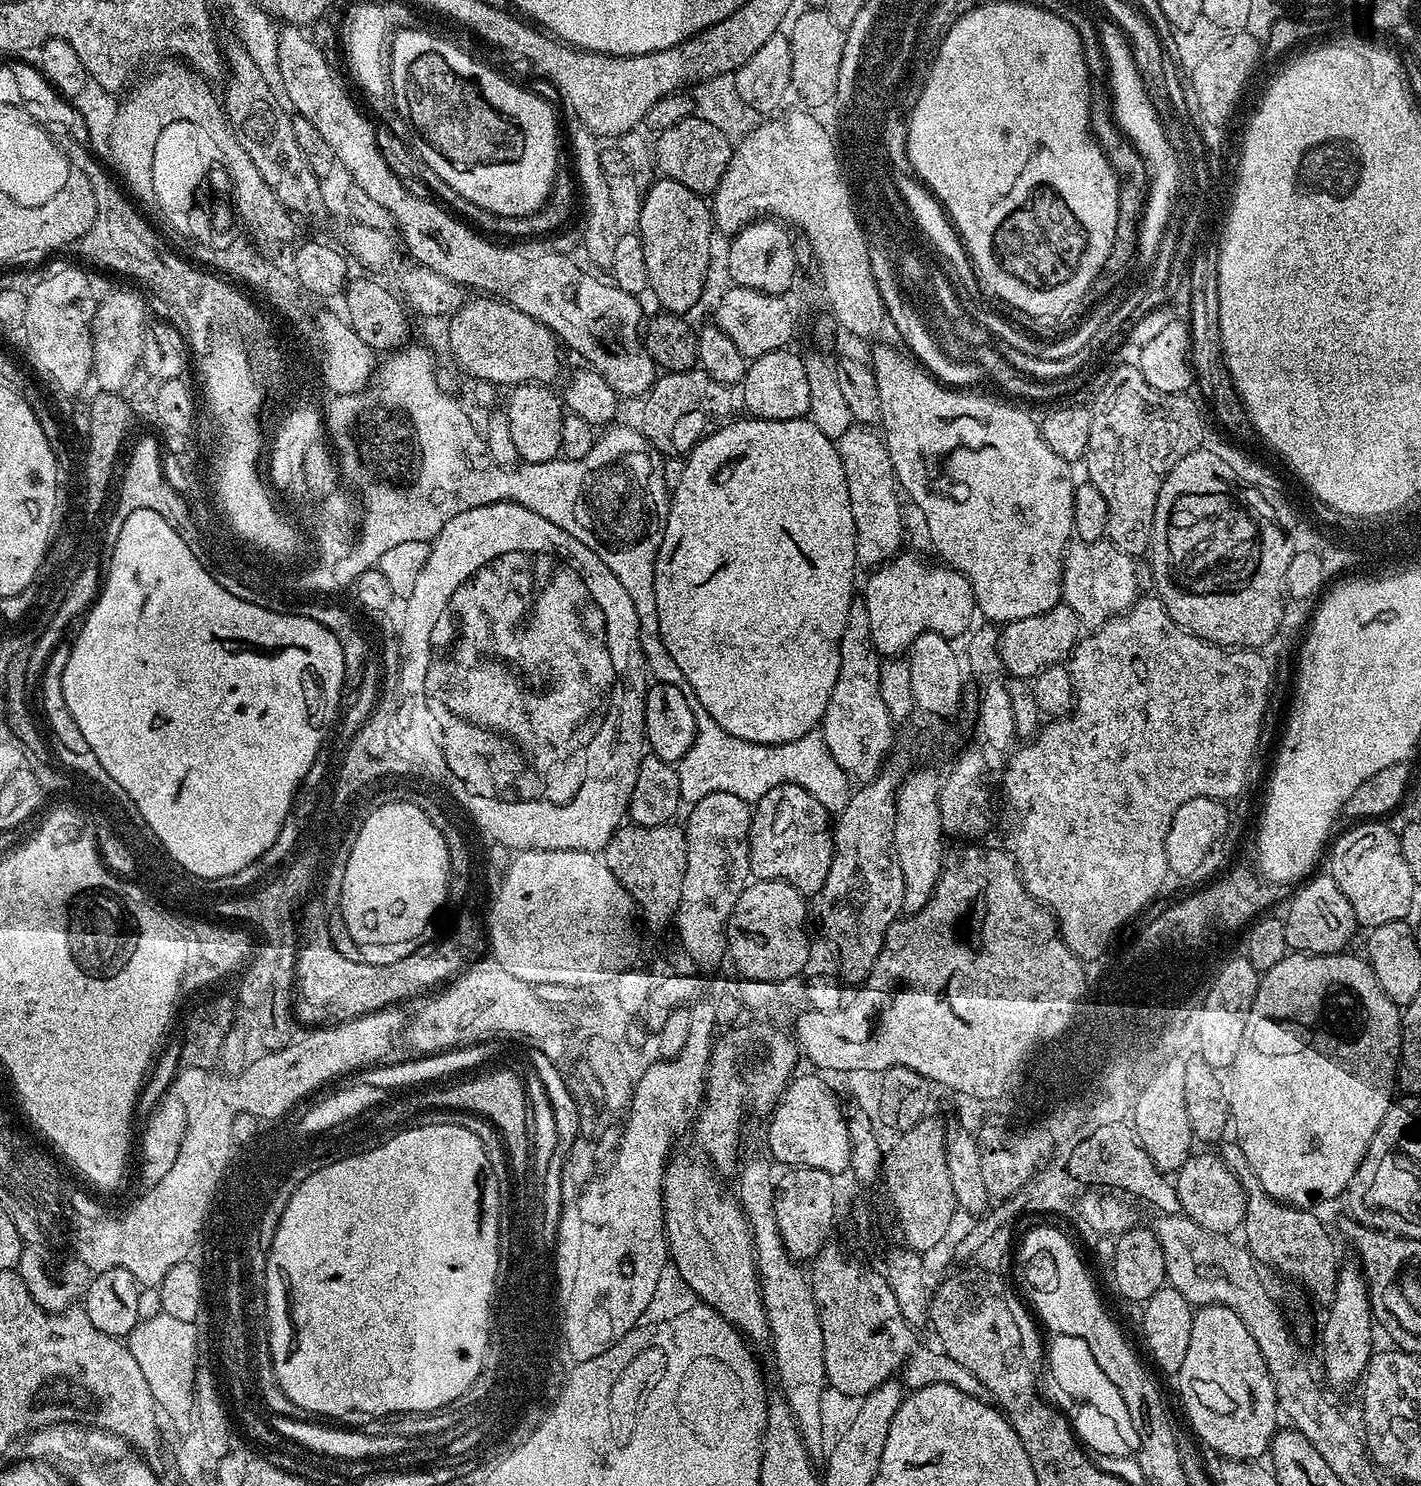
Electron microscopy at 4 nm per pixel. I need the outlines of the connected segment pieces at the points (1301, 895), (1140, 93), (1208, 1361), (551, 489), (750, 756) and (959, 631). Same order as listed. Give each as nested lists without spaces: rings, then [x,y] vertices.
[[[1313,875],[1307,882],[1301,883],[1287,901],[1288,913],[1283,913],[1282,919],[1285,942],[1292,952],[1313,956],[1340,954],[1344,951],[1346,941],[1358,930],[1354,910],[1350,910],[1350,902],[1346,902],[1346,894],[1338,890],[1331,875],[1320,875]]]
[[[1101,24],[1098,28],[1104,62],[1108,67],[1108,90],[1112,100],[1112,118],[1121,135],[1129,140],[1143,160],[1145,167],[1175,166],[1172,153],[1168,152],[1168,132],[1160,125],[1161,113],[1157,112],[1148,97],[1148,87],[1138,74],[1138,66],[1132,57],[1132,45],[1123,30],[1116,24]]]
[[[1217,1304],[1195,1309],[1190,1346],[1182,1370],[1175,1373],[1174,1380],[1180,1383],[1180,1400],[1205,1449],[1213,1448],[1220,1458],[1249,1462],[1259,1461],[1259,1456],[1271,1449],[1272,1438],[1278,1431],[1274,1382],[1258,1350],[1258,1342],[1254,1342],[1250,1330],[1246,1330],[1234,1310]]]
[[[608,426],[603,429],[604,432],[593,439],[590,446],[590,454],[586,454],[586,458],[581,460],[565,460],[557,458],[548,460],[544,464],[544,484],[548,484],[548,504],[536,504],[534,514],[538,514],[542,518],[546,518],[550,522],[554,522],[554,526],[561,528],[570,538],[574,538],[578,542],[582,542],[582,546],[586,546],[594,554],[598,554],[598,558],[604,565],[612,571],[614,578],[618,578],[618,582],[622,582],[622,586],[626,588],[626,594],[630,596],[630,602],[636,600],[654,600],[654,566],[656,565],[656,555],[662,546],[662,538],[664,537],[664,523],[668,517],[668,501],[670,499],[670,490],[664,481],[664,465],[662,457],[644,436],[643,431],[632,428],[616,428],[617,426]]]
[[[692,704],[692,713],[696,737],[690,750],[675,765],[681,801],[695,802],[707,795],[725,792],[755,802],[779,784],[793,784],[818,798],[829,814],[839,814],[848,805],[850,778],[826,750],[819,731],[810,731],[786,744],[754,744],[726,734],[700,704]]]
[[[897,554],[877,567],[865,584],[863,581],[862,599],[870,622],[872,647],[881,657],[907,653],[924,633],[936,638],[963,637],[973,627],[972,616],[975,617],[977,611],[970,582],[953,568],[939,567],[916,556]]]

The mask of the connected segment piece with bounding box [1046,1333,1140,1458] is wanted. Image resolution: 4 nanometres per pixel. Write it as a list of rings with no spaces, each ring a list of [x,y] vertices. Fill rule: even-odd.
[[[1055,1333],[1050,1339],[1052,1340],[1049,1346],[1048,1343],[1046,1346],[1046,1368],[1050,1370],[1049,1377],[1057,1382],[1074,1402],[1088,1404],[1100,1417],[1111,1423],[1100,1425],[1096,1434],[1097,1438],[1090,1439],[1087,1447],[1099,1457],[1125,1458],[1137,1453],[1140,1443],[1138,1442],[1137,1430],[1134,1429],[1134,1424],[1130,1419],[1130,1412],[1126,1407],[1126,1402],[1123,1401],[1122,1394],[1114,1386],[1114,1382],[1107,1378],[1102,1368],[1095,1362],[1093,1351],[1090,1350],[1086,1340],[1078,1338],[1077,1335],[1062,1335],[1060,1333]]]

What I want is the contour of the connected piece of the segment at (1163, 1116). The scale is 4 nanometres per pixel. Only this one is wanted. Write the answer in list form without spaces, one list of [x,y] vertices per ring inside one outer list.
[[[1183,1059],[1166,1062],[1146,1082],[1130,1119],[1130,1127],[1136,1139],[1145,1148],[1156,1169],[1165,1174],[1175,1173],[1188,1161],[1193,1151],[1194,1137],[1190,1130],[1190,1118],[1186,1118],[1186,1098],[1182,1095],[1185,1070]]]

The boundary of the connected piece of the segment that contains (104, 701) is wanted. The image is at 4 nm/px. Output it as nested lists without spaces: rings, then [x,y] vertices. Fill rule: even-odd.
[[[139,512],[126,521],[124,533],[111,541],[112,557],[109,560],[107,557],[102,587],[83,617],[84,625],[76,640],[71,641],[70,658],[66,670],[62,670],[62,690],[66,706],[70,706],[74,722],[78,722],[78,730],[86,737],[88,750],[98,758],[110,778],[130,794],[146,822],[150,822],[152,828],[160,832],[164,844],[172,848],[172,856],[176,856],[180,864],[188,864],[192,872],[200,872],[200,876],[224,876],[224,872],[248,864],[256,852],[264,852],[264,848],[272,844],[276,828],[280,828],[287,817],[290,797],[304,783],[305,773],[324,748],[324,739],[332,728],[332,719],[340,704],[340,691],[344,688],[346,659],[338,638],[334,638],[326,626],[304,616],[263,609],[228,593],[204,568],[191,547],[182,547],[180,539],[172,537],[171,529],[150,513]]]

